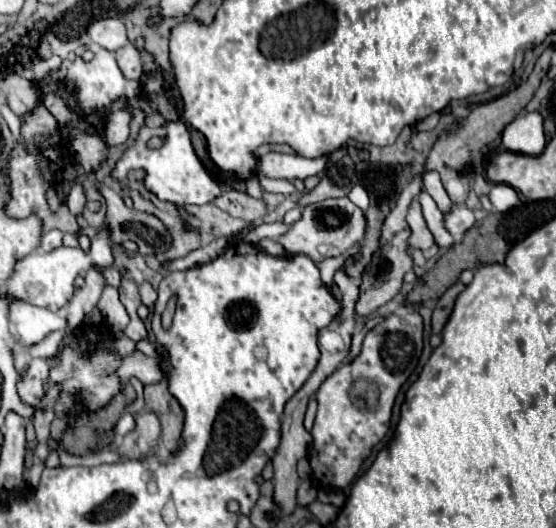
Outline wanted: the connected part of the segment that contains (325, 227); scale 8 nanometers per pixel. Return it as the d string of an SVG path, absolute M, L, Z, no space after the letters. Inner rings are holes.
M349 197L341 199L327 199L323 203L309 205L303 211L303 219L293 223L287 233L283 233L277 241L283 245L287 251L299 251L309 255L313 261L321 261L325 257L335 257L351 249L363 239L365 233L365 215L363 211L349 201Z

